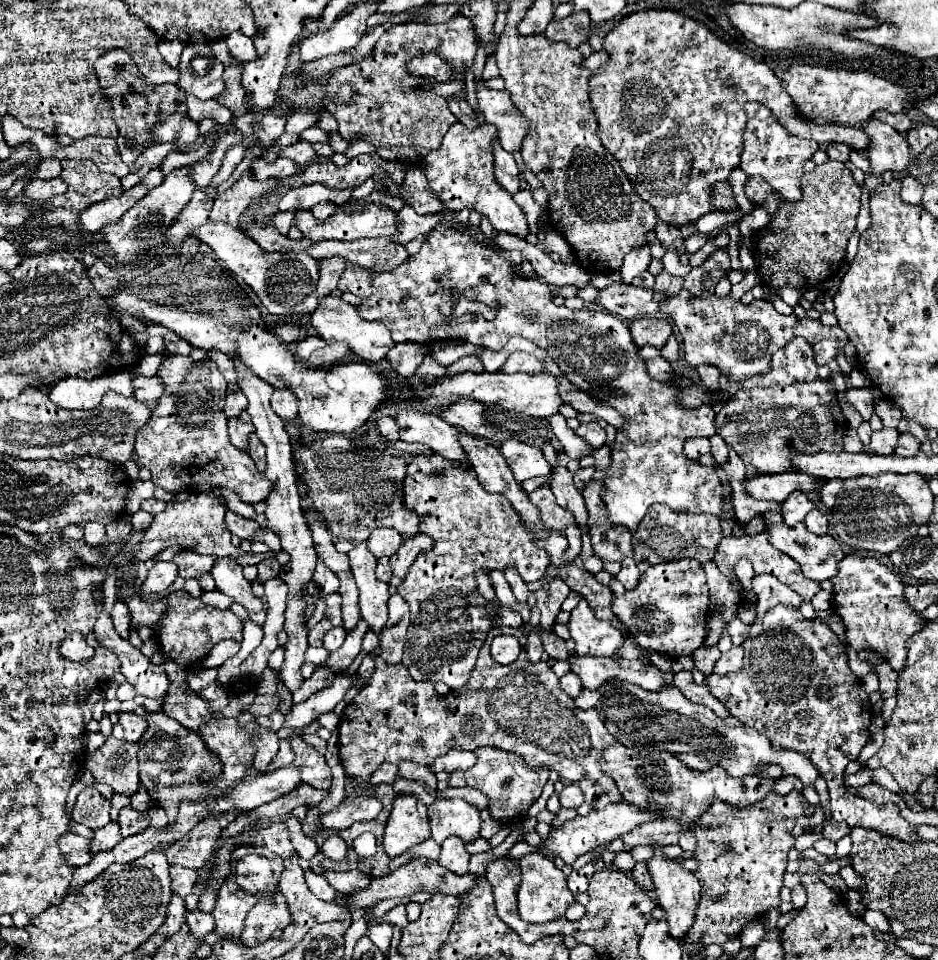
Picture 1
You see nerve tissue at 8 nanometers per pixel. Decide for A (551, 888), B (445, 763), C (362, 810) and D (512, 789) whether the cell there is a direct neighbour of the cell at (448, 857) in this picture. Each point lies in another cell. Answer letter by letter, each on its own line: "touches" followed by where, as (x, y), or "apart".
A: apart
B: apart
C: apart
D: apart

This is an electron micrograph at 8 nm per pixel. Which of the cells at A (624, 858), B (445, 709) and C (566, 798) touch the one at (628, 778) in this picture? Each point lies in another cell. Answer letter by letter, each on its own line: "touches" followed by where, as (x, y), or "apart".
A: apart
B: touches (608, 774)
C: apart

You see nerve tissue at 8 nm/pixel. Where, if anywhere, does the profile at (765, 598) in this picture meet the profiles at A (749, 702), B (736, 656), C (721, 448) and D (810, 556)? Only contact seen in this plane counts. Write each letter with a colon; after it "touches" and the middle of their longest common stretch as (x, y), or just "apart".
A: touches (776, 606)
B: apart
C: apart
D: apart

